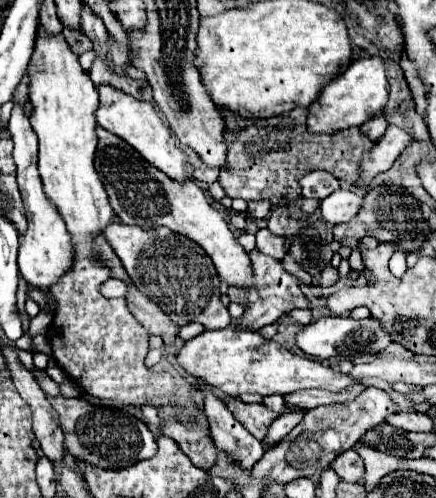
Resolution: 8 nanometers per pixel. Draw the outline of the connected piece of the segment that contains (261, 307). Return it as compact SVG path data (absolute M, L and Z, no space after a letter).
M257 248L249 254L249 258L251 258L251 272L253 272L251 286L247 286L245 290L241 286L229 286L229 292L227 292L231 302L241 304L243 310L245 310L243 316L237 318L235 328L239 328L239 330L259 330L267 324L277 322L283 314L287 314L295 308L311 310L311 302L305 298L305 294L297 286L297 278L291 276L279 260L261 254Z

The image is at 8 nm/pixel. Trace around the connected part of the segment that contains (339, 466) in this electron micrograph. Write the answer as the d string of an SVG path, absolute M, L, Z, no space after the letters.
M345 450L341 452L331 464L329 468L333 468L337 472L337 476L345 482L361 482L363 474L365 474L365 466L361 456L357 454L357 450Z

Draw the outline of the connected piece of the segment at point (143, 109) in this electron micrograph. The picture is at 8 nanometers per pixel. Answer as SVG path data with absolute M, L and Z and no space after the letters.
M101 84L99 86L99 108L95 112L97 124L113 134L117 134L119 138L123 138L127 144L131 144L149 164L153 164L155 168L159 168L165 174L171 174L171 178L175 178L177 182L187 182L189 180L189 162L187 156L175 146L173 134L169 130L169 126L163 124L163 120L159 118L159 114L155 112L153 104L145 102L145 100L137 100L131 94L125 94L109 84Z

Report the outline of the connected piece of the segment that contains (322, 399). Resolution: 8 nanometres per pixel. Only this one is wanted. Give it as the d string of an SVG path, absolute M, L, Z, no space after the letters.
M359 382L359 390L347 390L347 394L335 394L329 390L299 390L299 392L291 392L285 396L285 408L287 410L313 410L317 406L325 406L325 404L339 404L339 402L349 402L351 398L357 398L361 394L361 390L367 388L365 384Z

